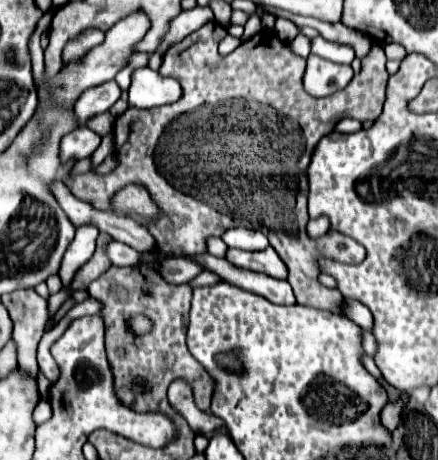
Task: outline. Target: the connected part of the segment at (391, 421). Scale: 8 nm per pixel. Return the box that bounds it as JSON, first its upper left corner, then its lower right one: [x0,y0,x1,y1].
[382,392,410,430]

